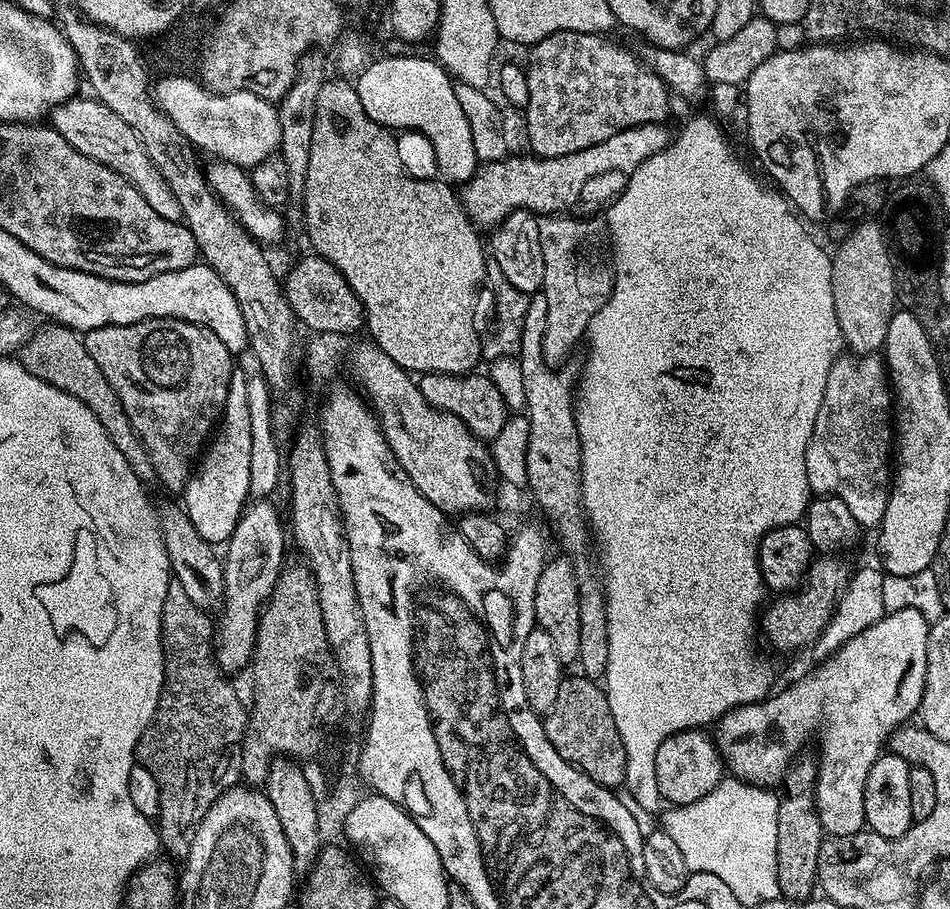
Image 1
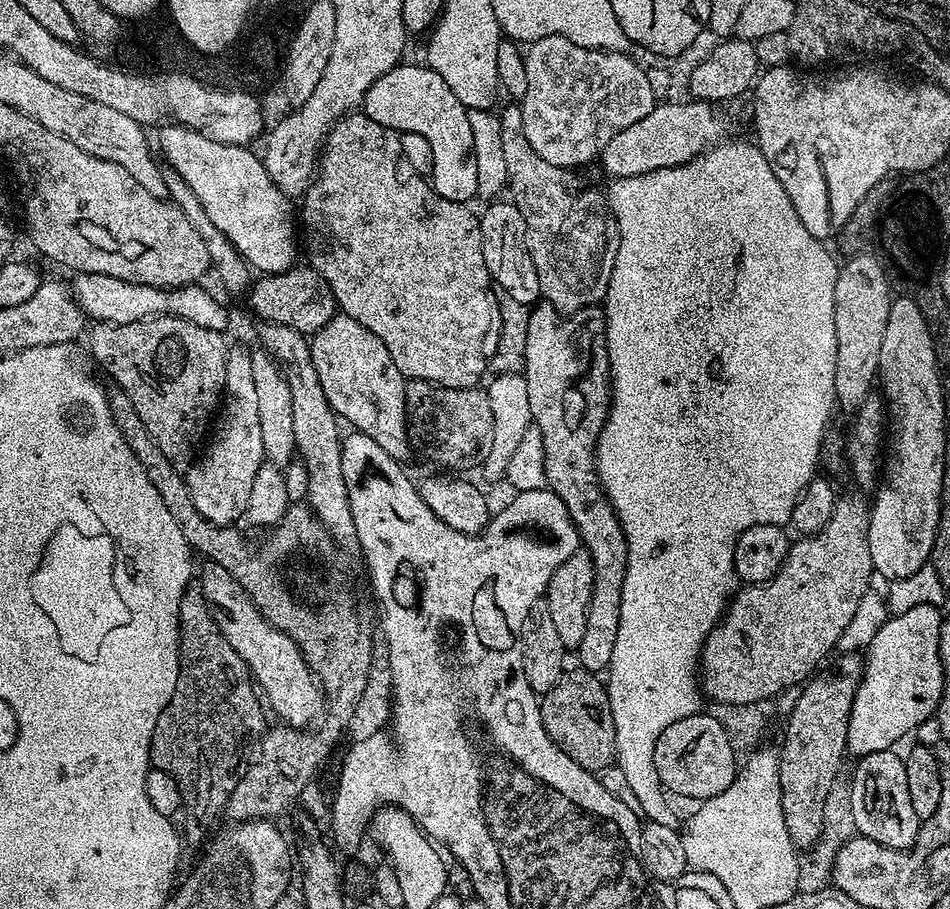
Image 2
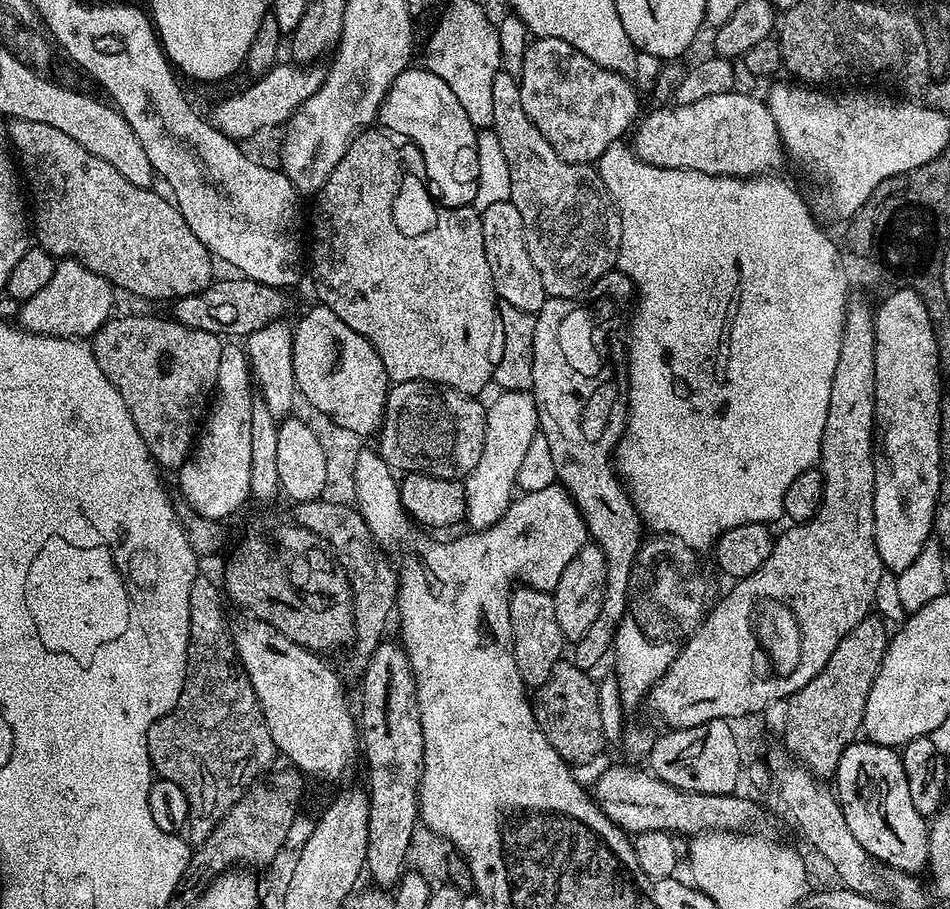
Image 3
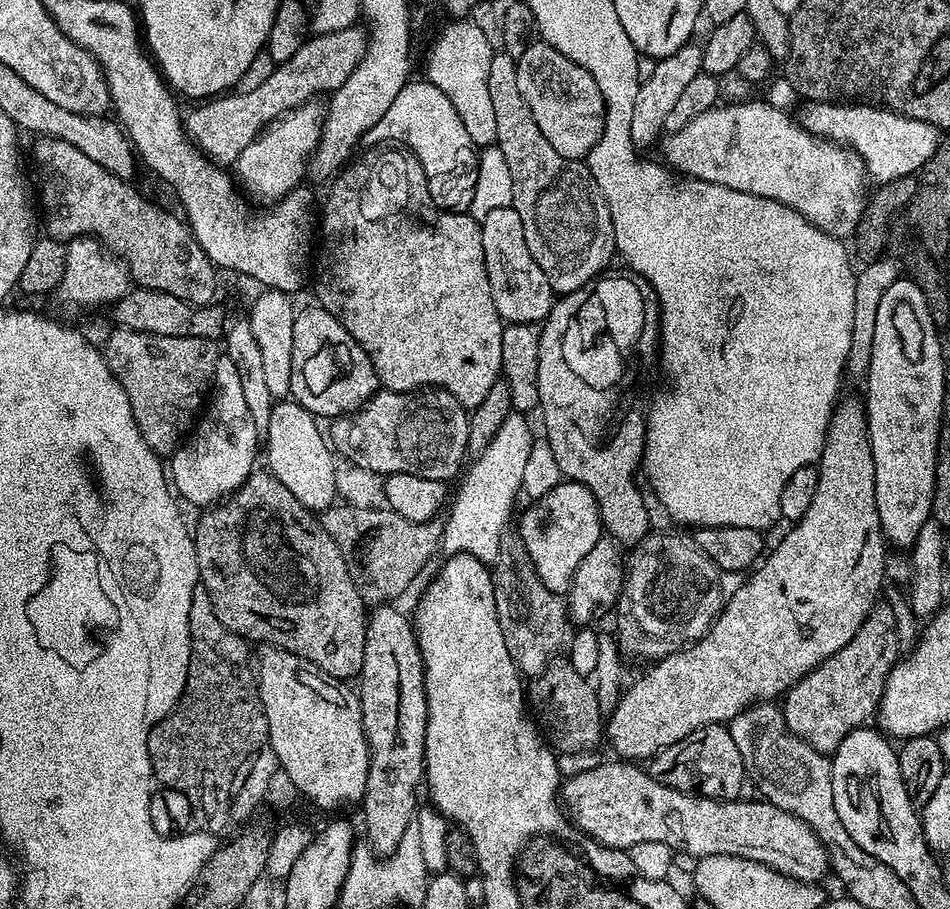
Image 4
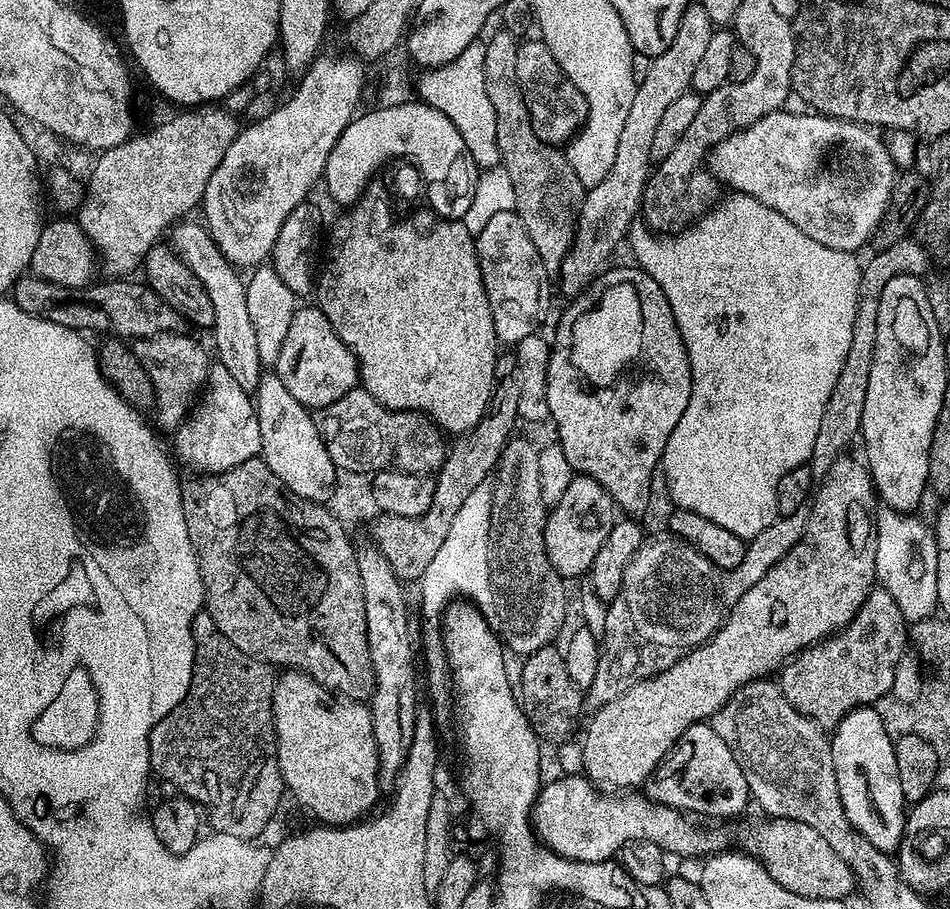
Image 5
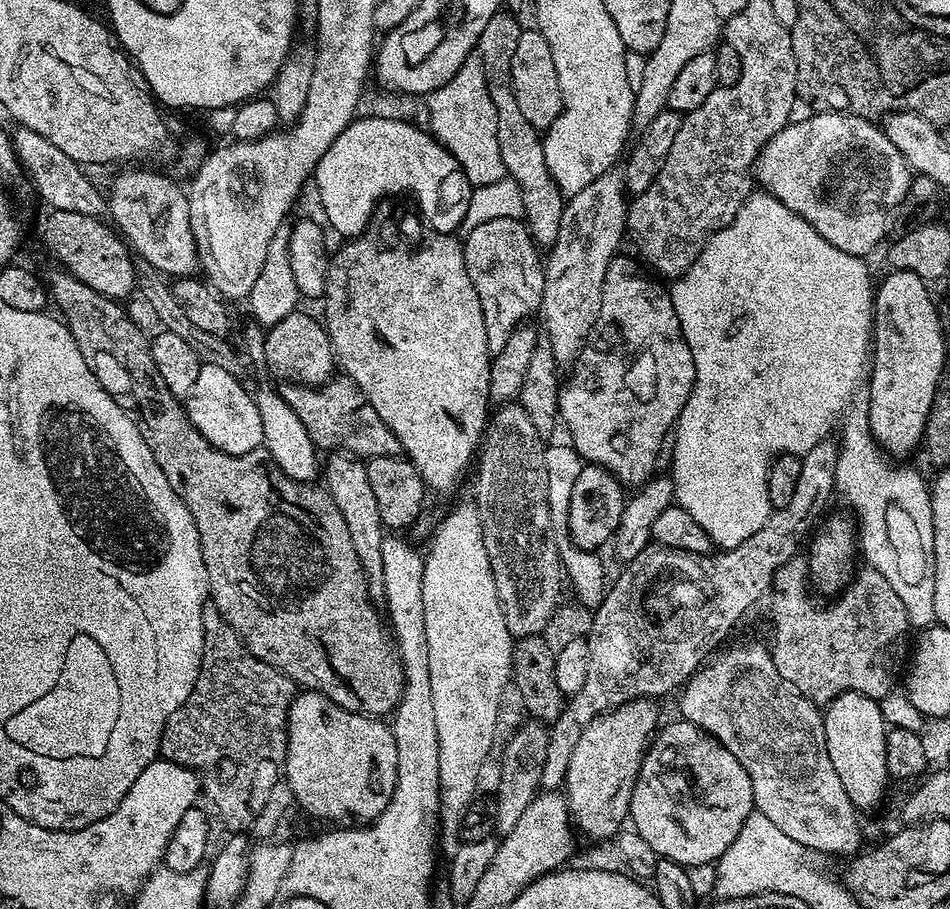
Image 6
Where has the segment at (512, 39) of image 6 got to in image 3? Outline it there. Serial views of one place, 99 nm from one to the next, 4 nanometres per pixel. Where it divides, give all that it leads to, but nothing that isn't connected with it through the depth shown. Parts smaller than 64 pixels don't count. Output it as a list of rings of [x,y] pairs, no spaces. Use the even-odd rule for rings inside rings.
[[[503,70],[496,72],[492,97],[494,122],[491,130],[496,132],[510,168],[511,201],[514,206],[518,206],[518,214],[522,214],[530,262],[534,262],[534,270],[538,270],[538,278],[542,278],[542,286],[548,296],[575,300],[576,296],[582,295],[588,287],[598,282],[600,272],[604,272],[605,268],[617,267],[622,222],[616,212],[616,205],[608,195],[608,187],[602,182],[599,171],[592,164],[566,162],[552,149],[552,144],[546,142],[542,130],[534,126],[534,122],[526,114],[526,109],[522,107],[520,81],[517,77]]]

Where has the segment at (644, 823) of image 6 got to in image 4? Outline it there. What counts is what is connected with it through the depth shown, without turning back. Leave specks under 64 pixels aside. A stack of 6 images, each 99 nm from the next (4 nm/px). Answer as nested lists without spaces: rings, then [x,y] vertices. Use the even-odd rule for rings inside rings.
[[[707,724],[686,738],[663,748],[650,761],[652,777],[679,792],[708,796],[712,800],[735,800],[746,784],[746,769],[734,738],[722,724]]]

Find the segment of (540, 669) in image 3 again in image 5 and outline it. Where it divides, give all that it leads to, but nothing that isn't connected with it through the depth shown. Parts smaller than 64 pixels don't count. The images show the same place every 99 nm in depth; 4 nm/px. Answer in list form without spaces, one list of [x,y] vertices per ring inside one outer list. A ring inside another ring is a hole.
[[[516,434],[497,462],[490,485],[489,574],[495,604],[494,631],[500,643],[517,658],[549,647],[562,630],[566,593],[544,545],[546,505],[538,478],[537,445]]]

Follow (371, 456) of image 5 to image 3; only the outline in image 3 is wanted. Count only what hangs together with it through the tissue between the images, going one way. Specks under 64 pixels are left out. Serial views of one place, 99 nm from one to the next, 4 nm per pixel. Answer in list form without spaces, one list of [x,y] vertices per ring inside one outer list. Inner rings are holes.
[[[422,380],[393,383],[388,389],[384,421],[378,429],[380,457],[401,473],[418,472],[447,480],[465,478],[482,455],[485,405],[463,392],[441,390]]]

